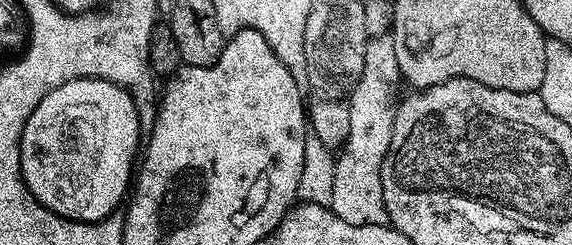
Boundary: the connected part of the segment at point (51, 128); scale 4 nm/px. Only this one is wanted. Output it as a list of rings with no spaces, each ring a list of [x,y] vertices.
[[[97,79],[69,81],[60,87],[56,87],[51,93],[46,93],[40,98],[36,111],[32,111],[32,115],[24,127],[22,138],[18,144],[18,150],[20,151],[21,173],[25,185],[32,191],[33,197],[36,198],[45,209],[60,215],[62,218],[68,218],[69,221],[102,221],[108,214],[115,212],[119,208],[118,203],[121,199],[123,202],[132,181],[134,164],[140,153],[140,134],[138,132],[136,107],[132,103],[132,99],[128,93],[120,88],[119,85],[113,85],[107,81],[100,81]]]

